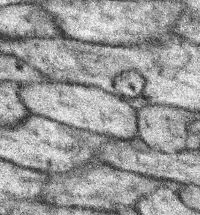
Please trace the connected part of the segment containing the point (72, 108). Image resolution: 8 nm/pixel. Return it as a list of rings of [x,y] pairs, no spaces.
[[[69,82],[22,83],[22,100],[35,115],[90,130],[96,134],[120,139],[132,139],[139,135],[138,109],[121,95],[109,93],[93,85]]]

